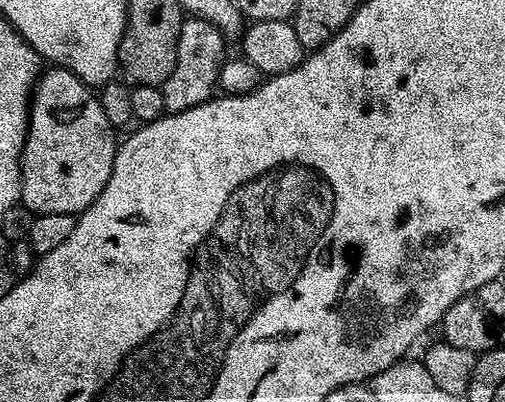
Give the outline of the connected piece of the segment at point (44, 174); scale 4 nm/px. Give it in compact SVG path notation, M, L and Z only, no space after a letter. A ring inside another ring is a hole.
M48 68L37 78L28 112L28 134L20 157L20 202L33 215L62 212L84 213L106 188L112 175L118 149L117 131L106 120L99 97L78 76L68 70Z

